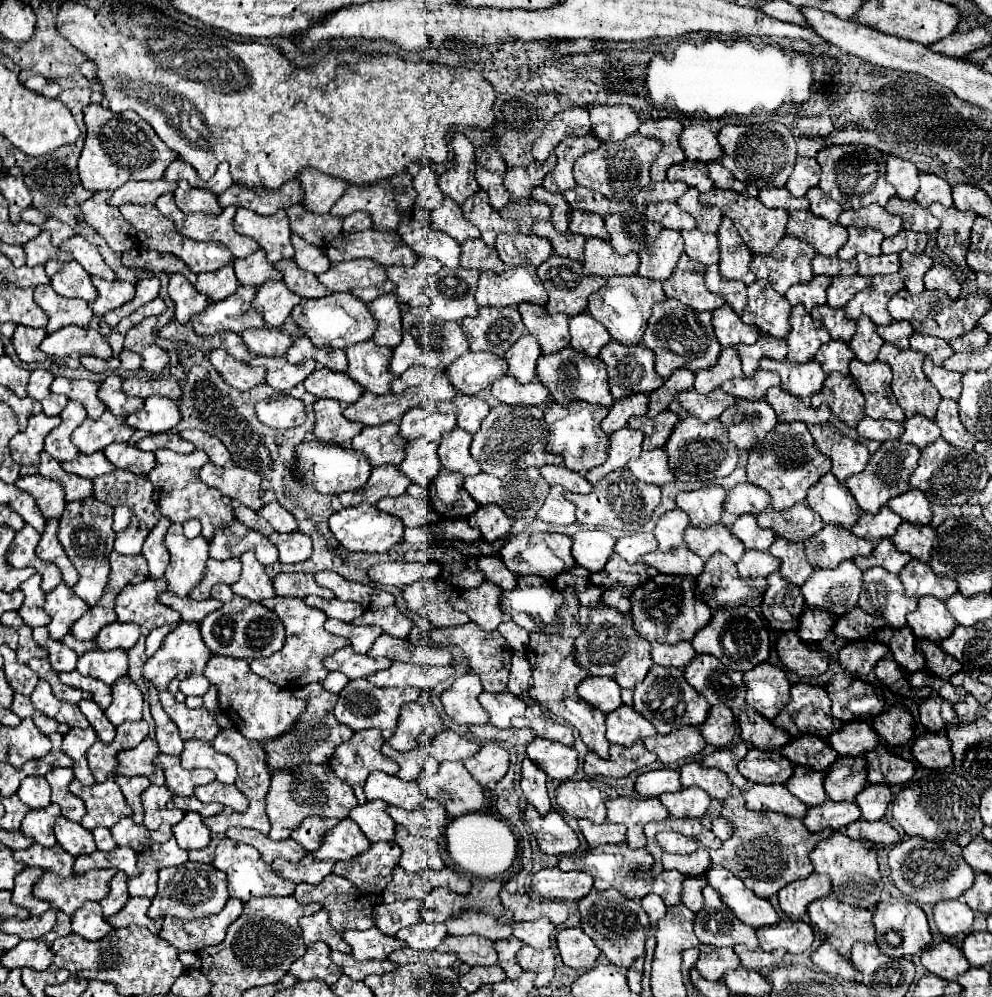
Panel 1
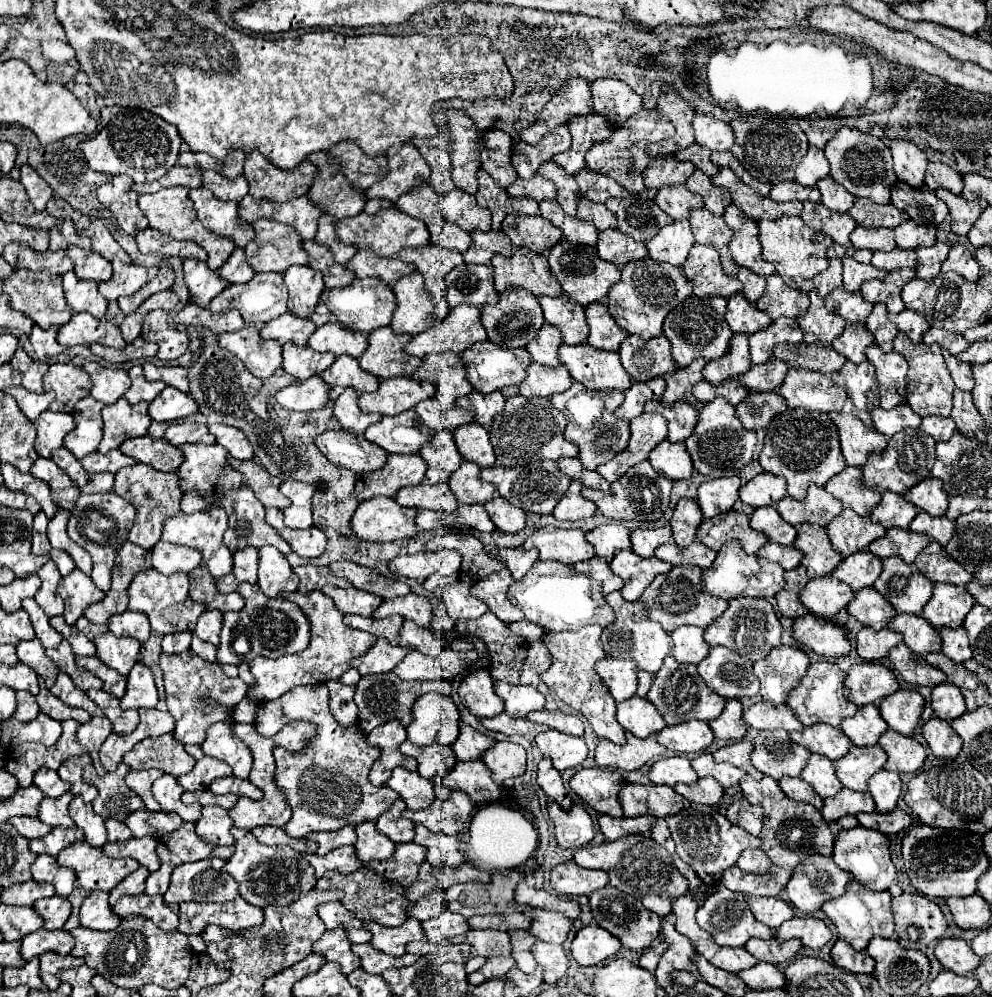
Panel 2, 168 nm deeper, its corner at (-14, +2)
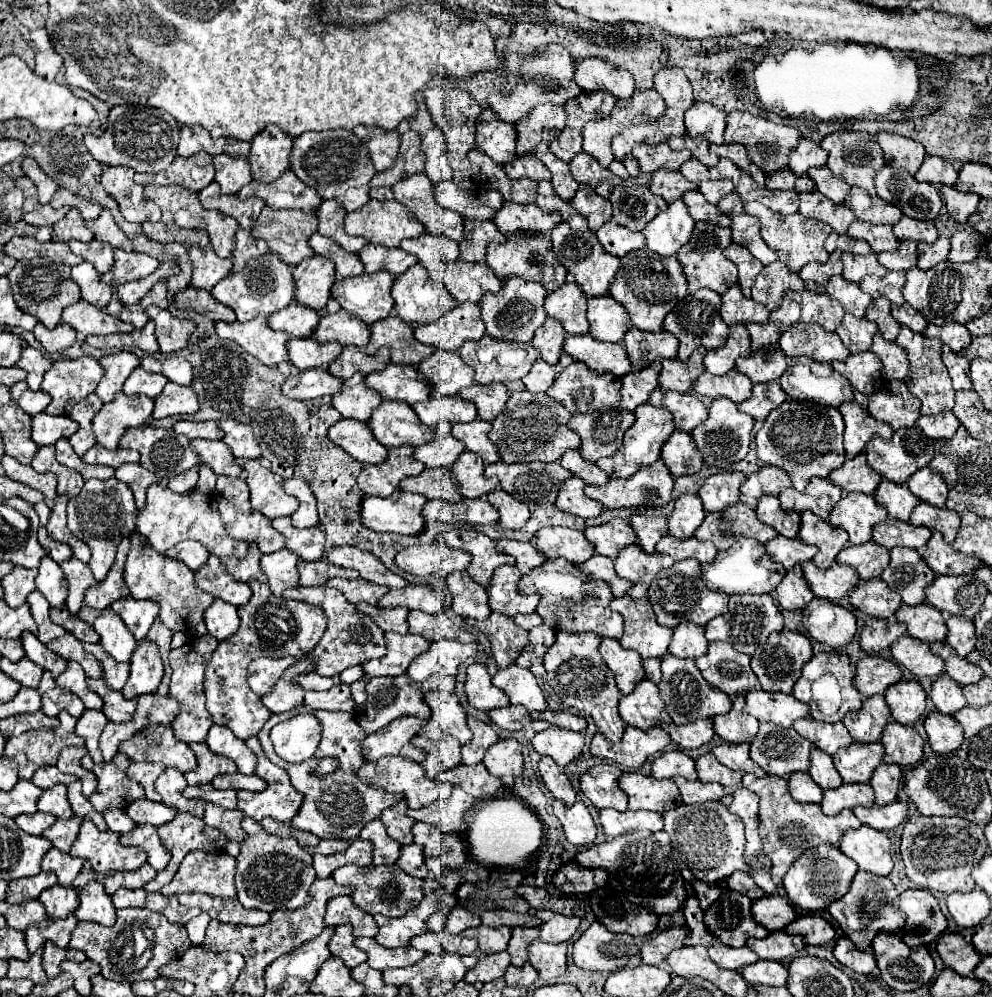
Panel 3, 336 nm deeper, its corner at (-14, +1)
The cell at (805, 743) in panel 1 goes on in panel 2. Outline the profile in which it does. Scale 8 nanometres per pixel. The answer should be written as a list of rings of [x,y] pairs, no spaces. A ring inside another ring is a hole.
[[[813,725],[811,729],[805,727],[801,733],[791,733],[791,741],[803,745],[811,753],[829,757],[831,761],[841,759],[851,747],[849,737],[841,729],[829,725]]]

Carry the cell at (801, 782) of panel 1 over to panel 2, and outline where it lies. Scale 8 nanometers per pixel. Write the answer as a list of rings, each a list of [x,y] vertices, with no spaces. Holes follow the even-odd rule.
[[[811,755],[807,767],[801,773],[801,779],[807,781],[821,799],[835,797],[841,791],[841,783],[835,777],[835,763],[831,763],[827,757]]]

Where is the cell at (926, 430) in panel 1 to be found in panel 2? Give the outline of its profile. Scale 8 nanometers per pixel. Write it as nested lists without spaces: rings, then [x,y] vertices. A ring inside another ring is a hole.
[[[929,415],[923,417],[921,427],[923,433],[931,435],[935,441],[947,441],[951,439],[951,435],[955,433],[955,421],[951,417],[937,417],[937,415]]]

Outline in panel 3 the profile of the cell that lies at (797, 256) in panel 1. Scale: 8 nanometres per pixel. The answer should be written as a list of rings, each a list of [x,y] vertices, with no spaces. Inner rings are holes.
[[[747,202],[745,210],[749,214],[759,216],[761,220],[761,236],[767,242],[767,246],[771,246],[781,260],[785,260],[791,270],[799,272],[807,262],[827,262],[829,252],[823,248],[827,236],[833,232],[833,228],[825,222],[819,220],[811,220],[811,218],[803,218],[801,214],[791,214],[791,216],[779,216],[777,212],[769,210],[767,206],[759,204],[759,202]]]

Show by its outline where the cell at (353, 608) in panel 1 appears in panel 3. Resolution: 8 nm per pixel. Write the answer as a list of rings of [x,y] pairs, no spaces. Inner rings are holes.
[[[331,578],[327,582],[327,586],[331,588],[337,588],[345,594],[345,598],[353,604],[359,604],[359,602],[369,602],[369,604],[377,604],[379,598],[383,594],[389,592],[387,586],[379,586],[379,584],[371,584],[371,582],[365,582],[363,578],[355,578],[355,580],[345,580],[345,578]]]

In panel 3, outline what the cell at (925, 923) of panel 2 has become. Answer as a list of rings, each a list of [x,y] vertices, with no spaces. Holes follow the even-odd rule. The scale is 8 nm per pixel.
[[[905,890],[903,894],[899,894],[899,898],[897,898],[895,904],[907,914],[903,940],[905,940],[909,946],[931,944],[931,942],[935,942],[939,936],[945,934],[945,930],[947,930],[947,918],[943,916],[937,898],[935,898],[931,892],[927,892],[927,890]]]

